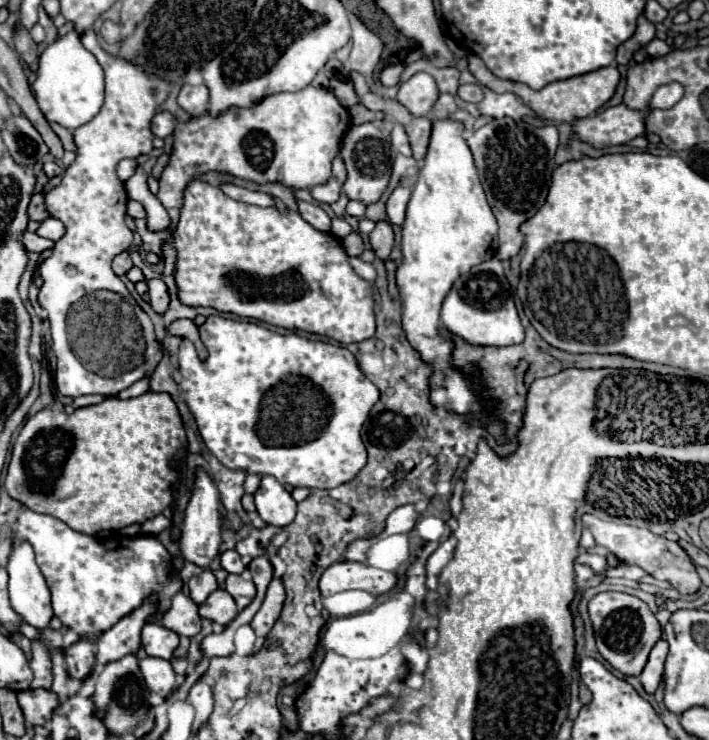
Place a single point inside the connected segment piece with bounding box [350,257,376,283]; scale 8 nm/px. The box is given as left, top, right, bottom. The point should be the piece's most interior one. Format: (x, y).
(365, 270)

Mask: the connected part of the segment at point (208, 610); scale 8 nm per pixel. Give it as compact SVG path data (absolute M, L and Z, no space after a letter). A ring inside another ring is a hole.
M216 589L202 605L200 605L200 617L206 617L210 621L216 621L220 625L228 625L236 617L238 609L232 599L232 595L224 589Z

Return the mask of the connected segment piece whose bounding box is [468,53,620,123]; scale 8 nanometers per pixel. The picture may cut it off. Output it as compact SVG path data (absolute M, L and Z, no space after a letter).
M470 53L468 55L468 69L470 73L482 83L486 85L488 89L496 91L496 93L514 93L518 95L538 117L542 119L550 119L550 121L556 121L556 123L572 123L576 119L584 119L592 113L596 113L616 91L616 85L620 81L620 73L614 65L610 67L602 67L602 69L596 69L596 71L590 71L590 73L584 73L584 75L576 75L576 77L570 77L570 79L562 79L562 81L554 81L554 83L548 83L544 89L540 91L534 91L530 89L528 85L524 83L518 83L518 81L508 81L508 79L498 79L496 75L492 75L488 71L488 67L484 65L484 61Z

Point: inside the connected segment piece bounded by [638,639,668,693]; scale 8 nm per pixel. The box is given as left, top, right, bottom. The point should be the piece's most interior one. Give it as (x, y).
(652, 675)

